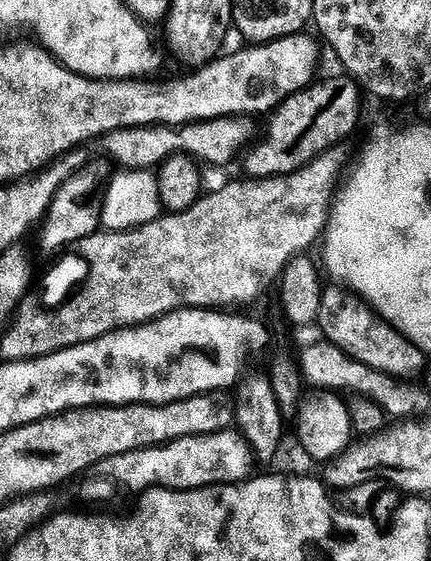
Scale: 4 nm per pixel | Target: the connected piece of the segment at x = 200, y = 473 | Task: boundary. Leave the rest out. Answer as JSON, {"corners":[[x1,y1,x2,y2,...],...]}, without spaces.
{"corners":[[232,427,223,429,220,433,182,437,168,445,134,449,125,455,110,457,103,464,95,466,93,475,84,476,78,482,79,497,83,501,111,501,115,497,115,485,119,489,128,489,134,495,142,495,148,489,156,487,204,489,210,485,237,485,252,476,251,468,255,463,257,457,252,452,250,443,238,428]]}

